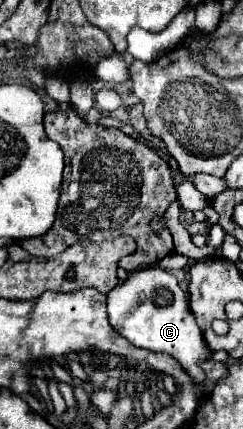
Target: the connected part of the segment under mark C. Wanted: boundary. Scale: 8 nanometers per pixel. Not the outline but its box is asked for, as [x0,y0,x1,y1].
[108,267,212,383]

